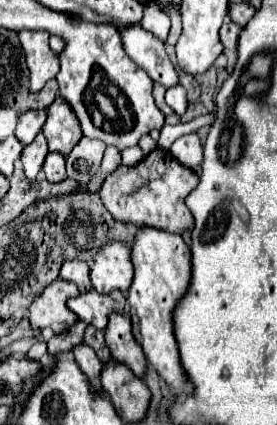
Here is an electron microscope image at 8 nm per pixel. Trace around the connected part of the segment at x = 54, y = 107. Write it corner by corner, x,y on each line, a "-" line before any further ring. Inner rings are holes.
58,97
48,107
48,121
42,127
42,133
48,139
48,149
64,155
68,155
72,147
82,139
78,117
62,97

